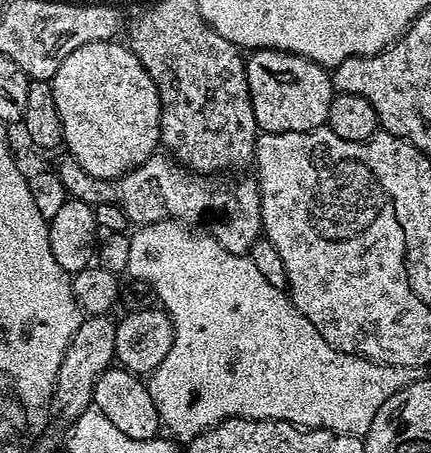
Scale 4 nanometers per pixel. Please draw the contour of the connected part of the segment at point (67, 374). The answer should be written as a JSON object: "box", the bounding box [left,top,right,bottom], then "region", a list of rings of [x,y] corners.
{"box":[51,316,116,423],"region":[[[85,316],[84,322],[74,331],[74,339],[66,347],[66,355],[62,355],[62,367],[58,367],[56,388],[52,391],[51,408],[56,408],[58,416],[64,423],[79,419],[84,410],[92,405],[94,383],[113,364],[116,355],[116,321],[111,316]]]}

